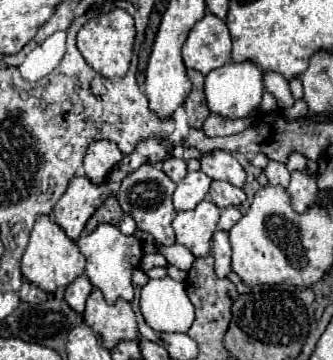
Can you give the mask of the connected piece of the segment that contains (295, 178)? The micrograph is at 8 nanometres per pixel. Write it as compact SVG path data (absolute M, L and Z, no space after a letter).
M293 172L287 192L289 192L289 198L291 198L293 210L295 212L305 212L309 206L315 204L315 198L317 198L315 178L311 178L303 172Z

